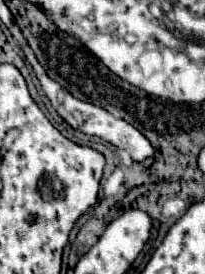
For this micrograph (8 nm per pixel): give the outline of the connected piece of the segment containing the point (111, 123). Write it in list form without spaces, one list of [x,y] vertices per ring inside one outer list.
[[[19,37],[19,45],[21,45],[21,49],[23,49],[27,61],[31,63],[31,67],[33,67],[33,71],[35,71],[39,83],[41,83],[41,89],[43,89],[45,95],[49,97],[53,109],[55,109],[55,111],[57,111],[57,113],[59,113],[59,115],[61,115],[61,117],[63,117],[73,129],[79,129],[79,131],[83,131],[83,133],[87,133],[87,135],[93,135],[93,137],[105,139],[105,141],[109,141],[111,145],[115,145],[117,149],[125,149],[125,151],[131,155],[133,161],[145,161],[147,157],[151,157],[151,155],[155,153],[153,145],[149,143],[149,139],[147,139],[139,129],[135,129],[133,125],[129,125],[129,123],[123,121],[123,119],[113,117],[113,115],[107,113],[103,107],[97,107],[97,105],[93,105],[93,103],[87,103],[87,101],[75,99],[69,91],[65,91],[59,83],[55,83],[55,81],[45,73],[45,69],[39,65],[39,61],[35,59],[35,53],[29,49],[29,45],[25,43],[23,37]]]

